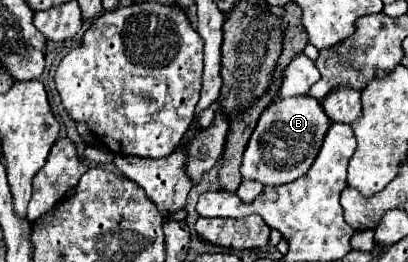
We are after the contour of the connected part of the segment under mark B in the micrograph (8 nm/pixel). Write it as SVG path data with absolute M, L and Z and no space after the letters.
M292 97L282 99L280 103L272 103L258 119L258 125L248 141L244 151L244 161L240 165L240 173L244 179L254 179L262 185L284 185L298 177L302 177L310 165L314 163L324 135L332 121L324 115L324 109L316 99Z

